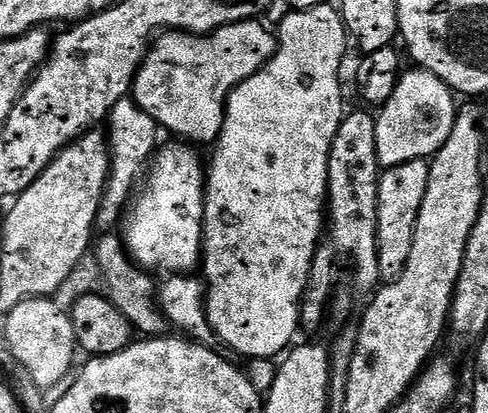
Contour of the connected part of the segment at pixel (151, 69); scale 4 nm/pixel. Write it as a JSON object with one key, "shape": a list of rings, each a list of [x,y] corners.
{"shape":[[[252,19],[226,25],[210,35],[160,32],[135,77],[133,100],[159,127],[176,133],[176,138],[210,146],[219,140],[229,95],[275,56],[277,37],[266,27],[262,20]]]}

